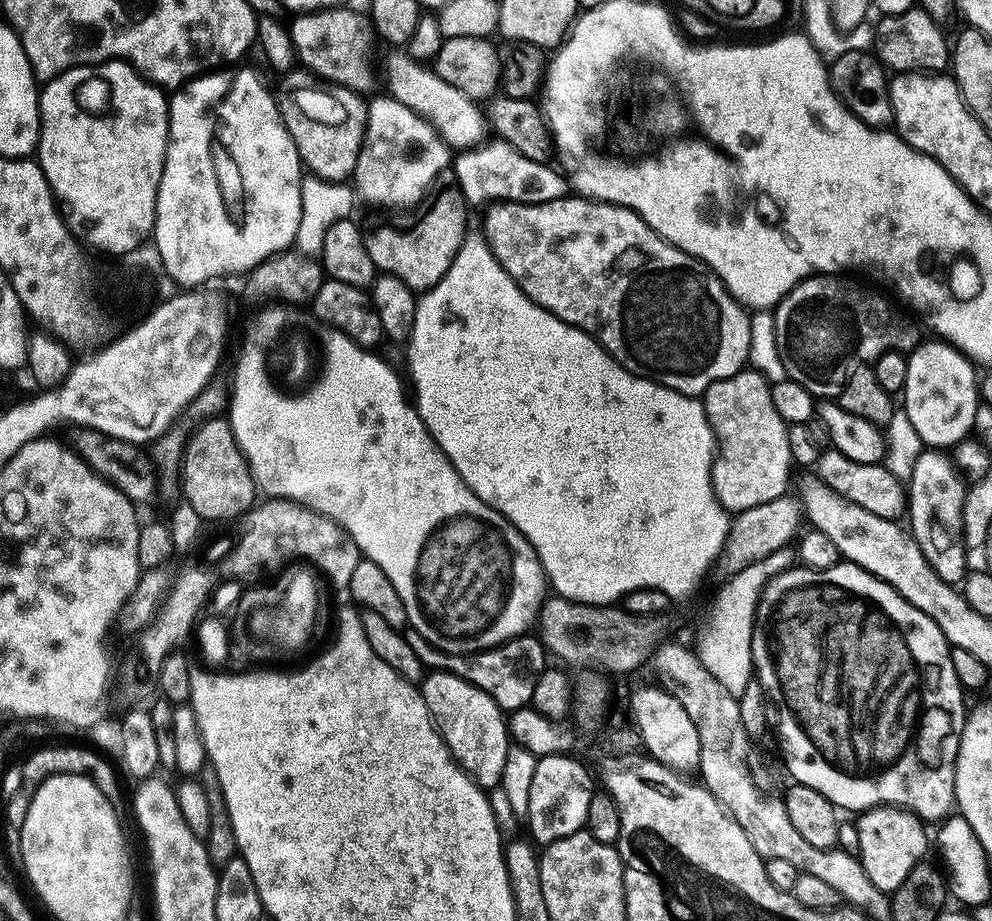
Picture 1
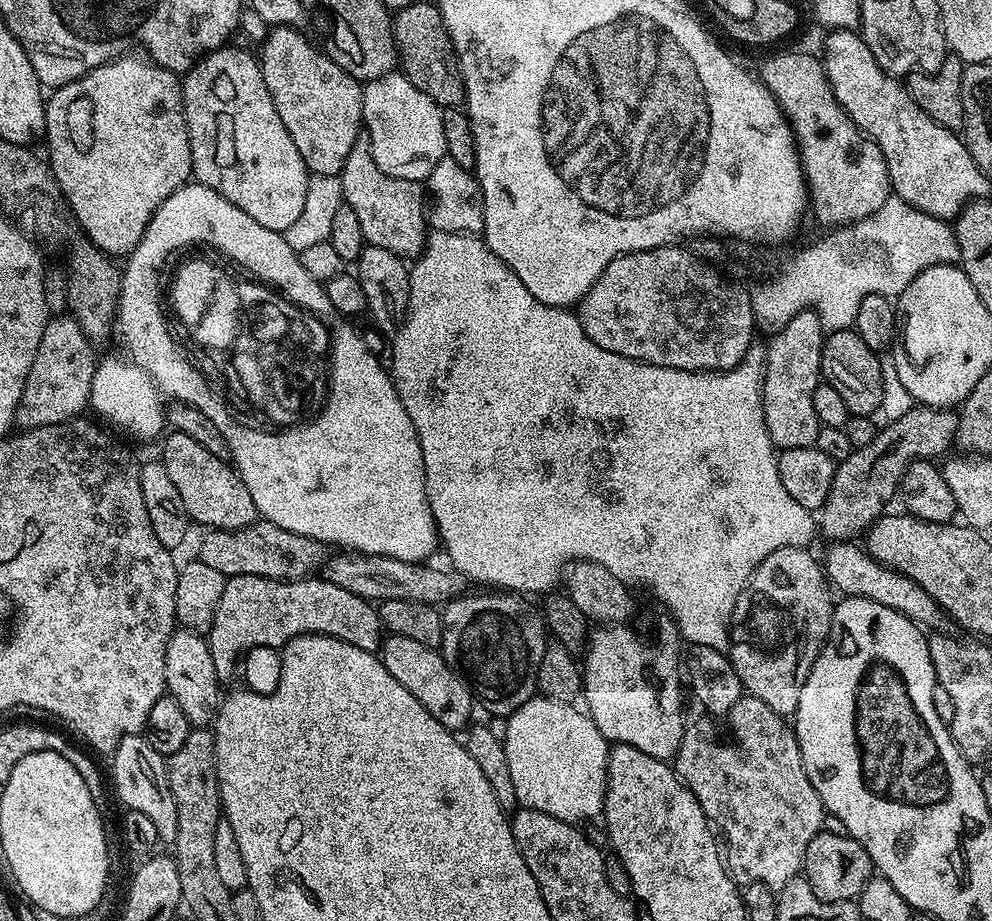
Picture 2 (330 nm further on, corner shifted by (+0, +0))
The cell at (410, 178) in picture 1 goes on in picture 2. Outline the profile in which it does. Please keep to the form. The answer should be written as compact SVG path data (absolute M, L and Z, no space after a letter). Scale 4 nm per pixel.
M393 70L388 75L369 80L363 85L364 97L362 98L362 110L364 119L362 128L370 138L370 147L374 154L374 162L382 174L390 178L402 178L403 180L427 181L428 175L438 166L438 162L446 154L446 134L442 134L442 109L414 82L410 82L399 71Z

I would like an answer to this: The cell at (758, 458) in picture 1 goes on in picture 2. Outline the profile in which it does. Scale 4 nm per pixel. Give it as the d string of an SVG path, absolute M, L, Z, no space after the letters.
M809 310L799 312L781 332L775 333L772 340L766 344L764 353L764 385L762 386L762 410L766 420L766 430L770 434L773 445L777 449L786 448L811 448L815 445L821 424L818 422L818 414L814 414L814 394L815 388L822 383L822 373L820 371L820 359L822 358L822 346L825 338L824 327L820 324L820 319L816 313Z

